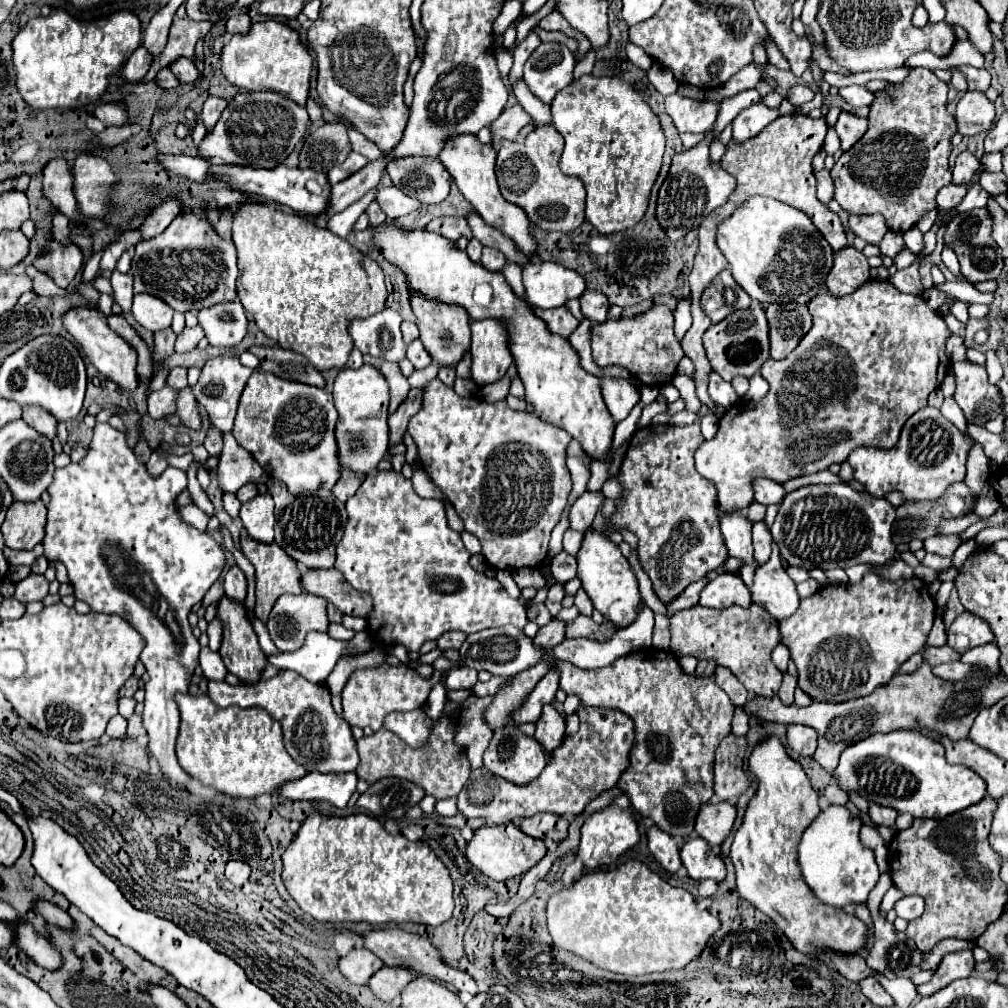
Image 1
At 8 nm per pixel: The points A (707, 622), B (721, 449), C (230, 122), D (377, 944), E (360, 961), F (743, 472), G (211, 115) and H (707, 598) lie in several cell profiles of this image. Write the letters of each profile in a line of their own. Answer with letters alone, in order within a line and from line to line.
A
B F
C
D
E
G
H

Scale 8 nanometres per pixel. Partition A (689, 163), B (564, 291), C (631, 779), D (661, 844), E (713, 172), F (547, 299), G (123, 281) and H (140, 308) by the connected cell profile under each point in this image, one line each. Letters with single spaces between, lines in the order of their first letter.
A E
B F
C
D
G
H

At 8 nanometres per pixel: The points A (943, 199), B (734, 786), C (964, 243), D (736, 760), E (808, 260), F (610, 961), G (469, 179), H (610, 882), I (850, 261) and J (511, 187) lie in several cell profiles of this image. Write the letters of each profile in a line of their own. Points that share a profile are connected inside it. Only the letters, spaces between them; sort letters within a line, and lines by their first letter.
A
B D
C
E
F H
G
I
J

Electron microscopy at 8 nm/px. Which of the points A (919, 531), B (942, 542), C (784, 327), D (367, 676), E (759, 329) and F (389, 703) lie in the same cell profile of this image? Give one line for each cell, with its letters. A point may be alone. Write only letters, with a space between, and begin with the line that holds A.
A
B
C
D F
E

